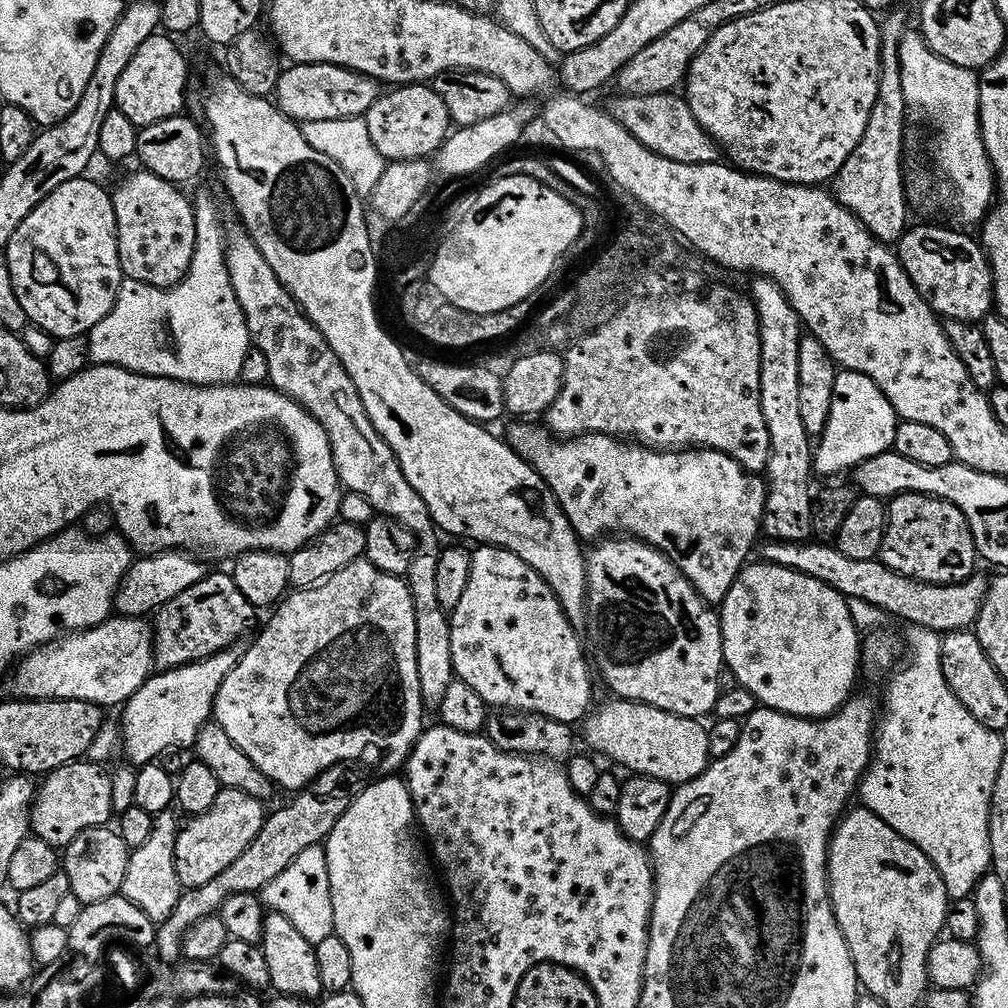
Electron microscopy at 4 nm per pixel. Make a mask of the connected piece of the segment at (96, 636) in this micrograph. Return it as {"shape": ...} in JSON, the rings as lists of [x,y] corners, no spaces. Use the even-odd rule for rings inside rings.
{"shape":[[[109,618],[97,628],[65,635],[27,653],[15,665],[15,695],[22,700],[89,700],[108,710],[115,704],[127,704],[154,672],[154,666],[148,663],[154,656],[153,625],[144,618],[119,619]]]}

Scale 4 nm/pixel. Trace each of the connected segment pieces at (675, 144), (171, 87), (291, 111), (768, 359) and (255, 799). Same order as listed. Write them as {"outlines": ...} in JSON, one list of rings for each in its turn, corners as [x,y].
{"outlines":[[[[676,94],[659,96],[625,95],[616,104],[615,119],[628,135],[652,153],[684,165],[714,164],[719,161],[719,145],[697,122],[687,101]]],[[[157,34],[142,42],[116,83],[115,107],[140,130],[164,120],[175,120],[183,113],[180,111],[188,92],[188,64],[179,46],[171,40],[173,37],[168,36]]],[[[297,63],[290,67],[281,73],[274,98],[280,112],[298,124],[365,117],[382,92],[377,81],[339,64]]],[[[755,277],[752,301],[759,314],[761,334],[761,402],[767,430],[771,434],[772,453],[768,455],[767,475],[772,480],[792,481],[813,475],[814,440],[802,422],[800,408],[800,375],[798,354],[803,341],[804,324],[796,308],[785,297],[776,283],[764,277]]],[[[221,787],[216,805],[203,816],[189,819],[188,825],[179,829],[176,844],[177,872],[183,887],[188,890],[202,888],[204,884],[222,874],[251,844],[256,843],[266,823],[265,801],[259,796],[251,796],[240,788]]]]}

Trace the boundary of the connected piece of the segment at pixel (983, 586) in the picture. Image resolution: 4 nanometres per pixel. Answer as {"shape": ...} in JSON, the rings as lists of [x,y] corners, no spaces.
{"shape":[[[775,541],[765,543],[761,559],[765,563],[782,565],[794,569],[804,576],[810,576],[824,584],[831,584],[842,595],[853,601],[864,600],[874,606],[885,608],[912,624],[920,624],[921,629],[931,630],[937,634],[959,632],[973,627],[972,623],[981,619],[984,599],[988,593],[989,577],[981,574],[962,584],[921,584],[900,572],[887,568],[883,561],[876,558],[869,560],[852,560],[837,547],[809,542]]]}

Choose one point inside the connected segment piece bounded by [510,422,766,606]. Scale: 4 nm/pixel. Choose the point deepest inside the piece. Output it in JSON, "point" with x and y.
{"point":[703,503]}

